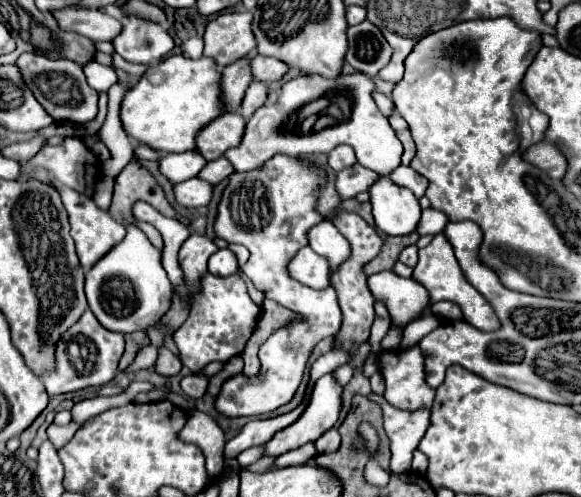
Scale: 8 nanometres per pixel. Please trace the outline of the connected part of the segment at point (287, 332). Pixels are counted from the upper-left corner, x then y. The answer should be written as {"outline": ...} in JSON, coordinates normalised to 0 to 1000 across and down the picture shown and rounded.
{"outline":[[[494,312],[466,316],[446,336],[446,344],[401,348],[394,356],[394,372],[377,408],[370,469],[394,489],[422,493],[432,505],[429,525],[413,541],[432,561],[439,581],[456,594],[456,602],[470,602],[501,622],[511,630],[511,642],[477,670],[477,694],[446,698],[449,742],[439,763],[408,751],[384,771],[370,819],[391,839],[439,839],[497,811],[522,763],[539,698],[552,682],[577,674],[587,658],[587,622],[577,581],[563,577],[556,586],[542,586],[508,565],[494,545],[508,509],[528,493],[528,461],[556,445],[542,425],[546,384],[556,368],[559,352],[549,352],[549,340],[535,340],[532,328],[518,328]]]}

